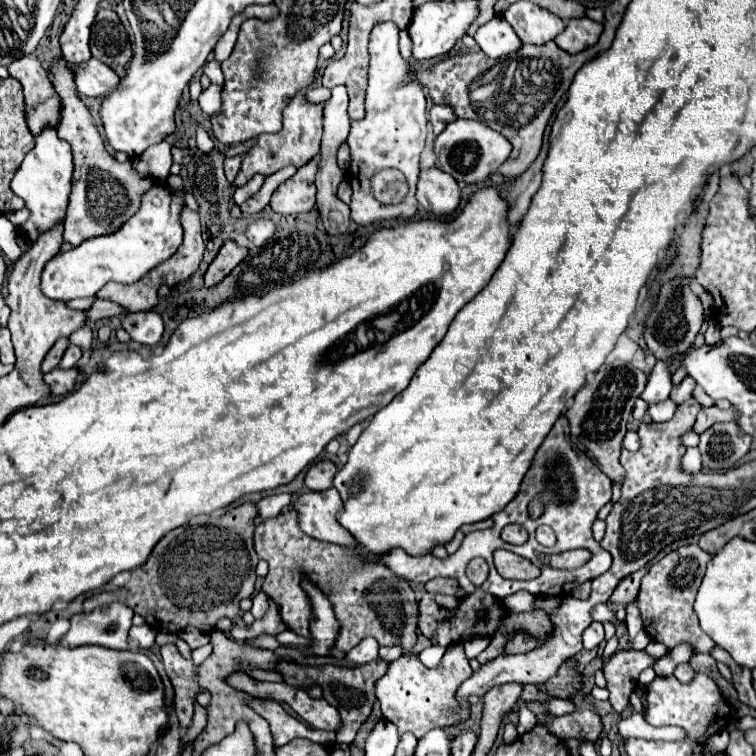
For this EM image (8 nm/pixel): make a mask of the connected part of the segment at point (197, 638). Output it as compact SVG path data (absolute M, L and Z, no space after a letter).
M186 628L186 630L178 632L178 636L180 636L182 640L186 640L192 650L194 650L194 648L200 648L200 646L204 646L204 644L210 642L210 636L204 634L204 632L200 632L200 630L196 630L196 628Z

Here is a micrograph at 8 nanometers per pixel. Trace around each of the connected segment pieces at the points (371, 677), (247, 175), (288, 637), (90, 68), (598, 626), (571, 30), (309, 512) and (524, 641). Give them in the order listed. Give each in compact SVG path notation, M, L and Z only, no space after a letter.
M280 658L278 662L278 672L282 672L286 684L290 686L320 686L324 690L324 700L328 700L330 704L334 704L334 708L338 708L340 716L344 718L342 728L336 732L336 740L342 744L350 744L352 742L352 732L356 732L370 716L372 710L372 702L374 702L374 682L386 672L388 662L384 660L372 660L368 664L356 666L356 668L344 668L344 666L322 666L322 668L314 668L314 666L302 666L296 664L294 660L284 660Z
M298 92L290 104L284 110L282 118L284 126L276 134L260 134L256 144L246 152L242 160L242 168L234 180L236 186L244 186L254 174L274 174L286 166L304 166L312 156L320 152L320 138L322 138L322 106L320 104L310 104L304 100L304 92Z
M286 630L275 636L280 644L296 647L308 647L310 640L308 638L298 636L290 630Z
M90 58L90 62L82 64L80 68L74 68L74 66L70 68L74 72L76 88L82 96L104 98L120 84L120 78L116 76L116 72L112 72L112 68L108 68L96 58Z
M592 622L586 630L584 630L584 648L586 650L592 650L596 648L602 640L604 640L604 626L602 622Z
M576 18L576 20L570 20L564 28L562 34L556 36L556 44L570 52L570 54L578 54L590 46L594 46L598 42L602 34L602 24L590 20L590 18Z
M336 488L324 492L306 492L296 500L294 508L300 514L300 528L312 538L348 548L358 546L354 536L350 536L350 532L344 530L336 520L336 514L342 510L342 500L338 498Z
M518 632L508 644L506 644L506 654L522 654L522 652L530 652L536 648L536 642L532 638L528 638L524 632Z

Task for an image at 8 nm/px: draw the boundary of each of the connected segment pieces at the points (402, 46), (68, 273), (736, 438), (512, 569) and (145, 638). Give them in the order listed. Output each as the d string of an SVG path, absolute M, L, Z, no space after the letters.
M402 30L399 36L399 50L402 58L409 61L412 56L412 42L407 30Z
M156 182L152 184L152 188L148 192L142 194L140 198L140 208L138 212L126 222L122 224L118 230L104 234L104 236L96 236L90 240L84 240L78 248L72 248L68 252L60 252L56 254L42 272L42 292L44 296L52 298L52 300L72 300L72 298L92 298L96 296L96 292L106 284L106 282L122 282L122 284L134 284L138 282L144 274L148 274L152 268L156 268L158 264L162 264L164 260L168 260L172 256L172 252L178 250L178 246L182 244L182 224L180 224L180 214L184 210L186 202L184 202L184 192L178 188L172 188L168 182Z
M736 420L732 422L716 422L706 432L700 434L700 454L704 468L718 468L728 470L734 468L740 458L746 456L750 450L752 438L740 432Z
M496 550L494 552L494 564L496 564L496 570L504 578L530 580L530 578L536 578L540 572L530 560L518 556L518 554L512 554L508 550Z
M142 624L142 626L132 626L130 628L130 638L142 648L142 650L150 650L154 646L154 638L156 638L156 632L148 626L148 624Z

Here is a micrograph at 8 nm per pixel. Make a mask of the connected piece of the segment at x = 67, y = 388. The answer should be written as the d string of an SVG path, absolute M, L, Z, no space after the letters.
M54 368L52 372L44 374L44 380L52 388L54 396L66 396L66 394L70 394L74 390L76 376L78 376L78 368L72 368L72 370Z

